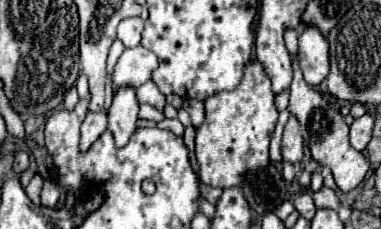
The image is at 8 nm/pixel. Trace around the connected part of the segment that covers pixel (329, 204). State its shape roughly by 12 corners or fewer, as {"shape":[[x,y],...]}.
{"shape":[[329,187],[313,193],[317,207],[341,207],[339,197]]}

